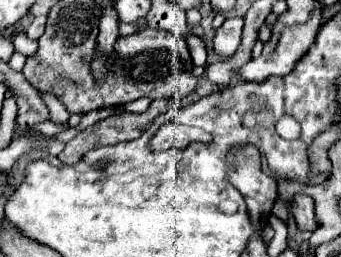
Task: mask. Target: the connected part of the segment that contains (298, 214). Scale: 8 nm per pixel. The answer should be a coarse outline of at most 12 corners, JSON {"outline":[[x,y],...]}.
{"outline":[[304,193],[292,197],[292,211],[300,231],[316,229],[314,201]]}

